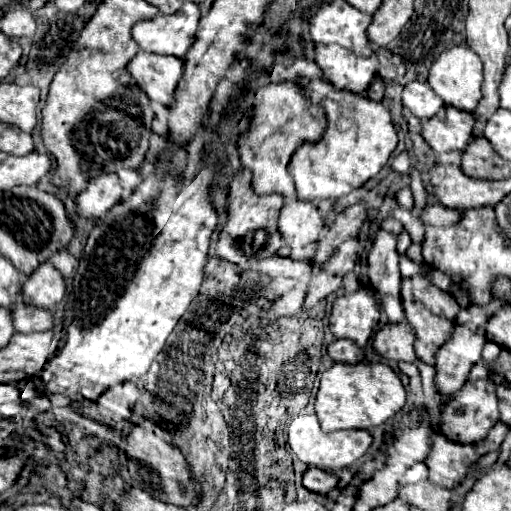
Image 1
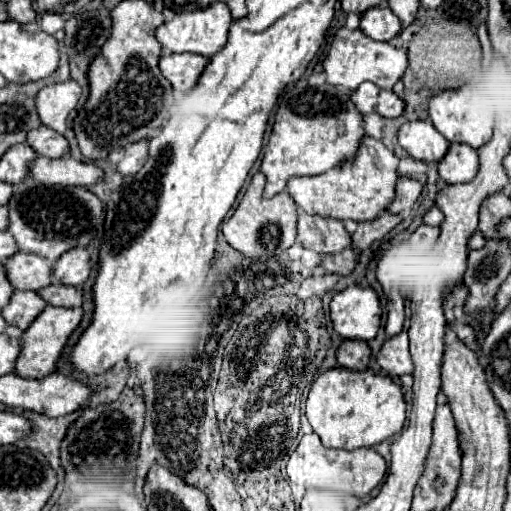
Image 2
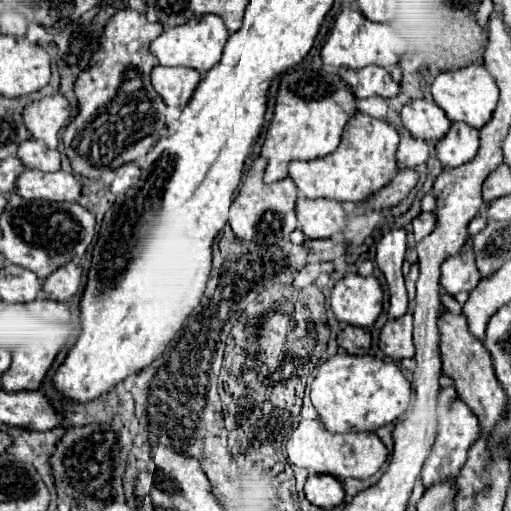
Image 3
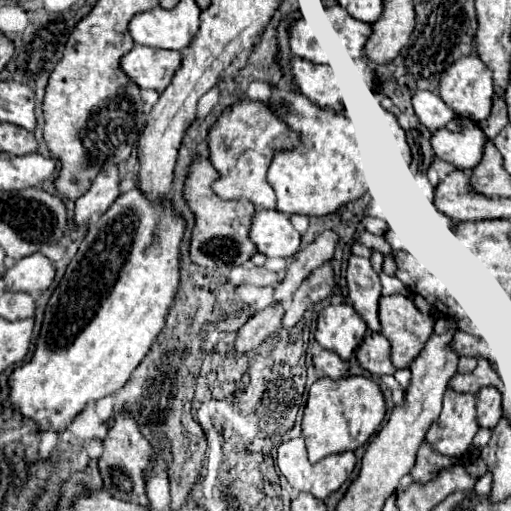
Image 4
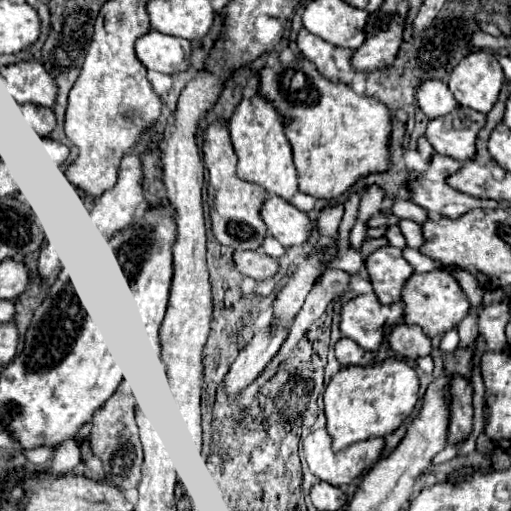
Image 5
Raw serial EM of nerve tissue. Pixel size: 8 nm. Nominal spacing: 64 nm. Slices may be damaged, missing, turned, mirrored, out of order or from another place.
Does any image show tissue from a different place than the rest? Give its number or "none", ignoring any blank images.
none

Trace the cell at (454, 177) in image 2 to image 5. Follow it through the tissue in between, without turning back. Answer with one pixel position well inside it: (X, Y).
(454, 135)

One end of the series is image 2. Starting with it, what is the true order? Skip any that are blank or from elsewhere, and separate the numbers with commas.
2, 3, 1, 4, 5

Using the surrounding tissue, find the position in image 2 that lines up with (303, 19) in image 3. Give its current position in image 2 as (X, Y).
(299, 34)

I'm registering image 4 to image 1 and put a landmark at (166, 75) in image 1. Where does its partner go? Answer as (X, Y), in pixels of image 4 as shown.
(164, 67)

